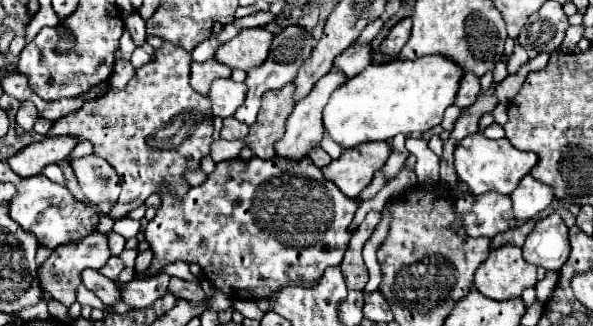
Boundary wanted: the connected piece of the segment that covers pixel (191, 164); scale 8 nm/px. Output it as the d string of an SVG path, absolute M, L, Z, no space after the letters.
M165 40L157 56L141 66L123 90L111 88L101 98L85 102L79 112L57 120L47 132L49 136L71 134L77 136L79 142L91 142L93 152L115 168L121 178L117 208L111 212L115 220L139 208L147 196L157 192L157 184L169 182L179 196L183 196L189 188L181 178L183 170L199 168L199 160L209 154L213 142L213 114L209 98L191 88L189 66L191 54Z

